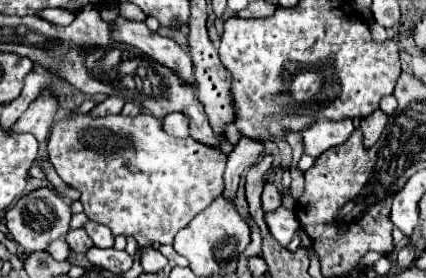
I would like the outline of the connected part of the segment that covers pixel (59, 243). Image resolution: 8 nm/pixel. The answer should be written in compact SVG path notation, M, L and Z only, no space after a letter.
M54 240L54 244L50 244L50 248L46 252L50 252L54 260L62 260L62 262L70 260L70 254L72 254L70 246L64 240Z

